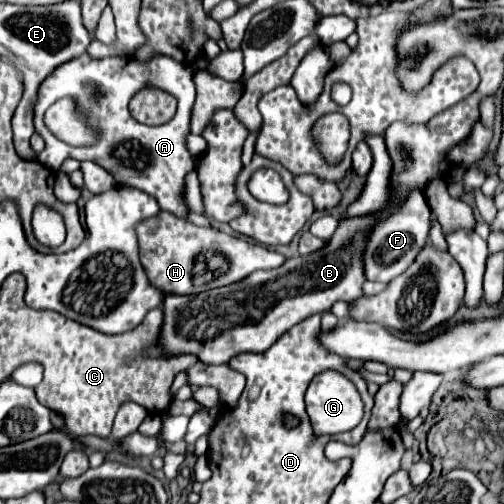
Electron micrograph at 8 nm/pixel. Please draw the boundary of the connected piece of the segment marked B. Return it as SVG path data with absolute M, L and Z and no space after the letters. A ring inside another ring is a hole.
M389 210L379 216L367 218L341 218L337 232L321 252L309 256L293 256L281 268L267 272L253 272L237 284L201 292L195 296L169 294L163 298L163 326L159 342L155 342L147 356L181 356L193 354L199 362L209 366L227 364L241 352L265 352L269 350L293 324L305 320L315 312L327 312L335 300L355 300L363 296L363 246L365 234L373 226L375 218L387 216Z

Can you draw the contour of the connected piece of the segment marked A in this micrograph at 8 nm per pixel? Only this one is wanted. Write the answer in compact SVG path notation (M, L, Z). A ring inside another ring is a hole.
M81 54L57 68L53 76L45 78L45 84L39 86L37 104L33 106L35 116L35 132L45 140L45 150L39 154L39 162L51 170L57 170L63 160L75 158L79 162L93 160L101 164L117 184L129 184L151 194L161 210L173 212L179 218L185 218L189 208L183 200L183 178L189 170L193 170L191 154L185 148L185 136L189 134L189 118L195 102L195 86L193 86L193 68L189 64L179 64L169 56L153 56L147 62L137 58L93 58L89 54ZM143 88L157 88L169 92L177 98L177 114L171 122L163 126L145 126L139 124L129 114L129 100L141 92ZM59 98L73 98L77 108L83 114L85 124L97 132L97 142L83 148L69 146L57 140L45 126L43 114L45 110L57 102Z

